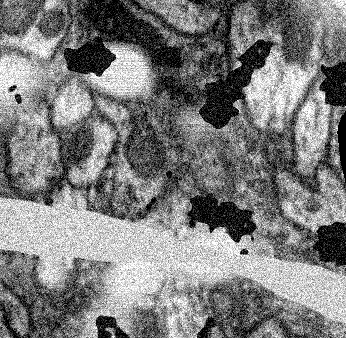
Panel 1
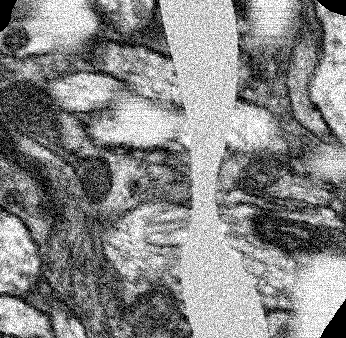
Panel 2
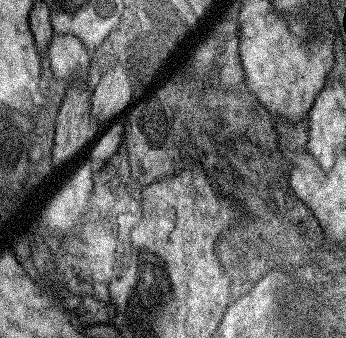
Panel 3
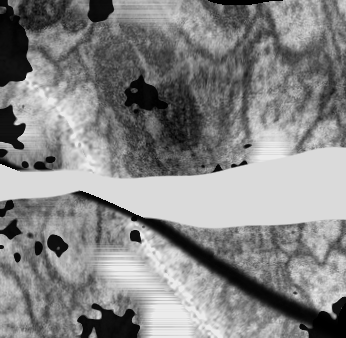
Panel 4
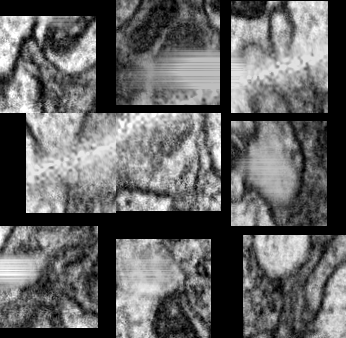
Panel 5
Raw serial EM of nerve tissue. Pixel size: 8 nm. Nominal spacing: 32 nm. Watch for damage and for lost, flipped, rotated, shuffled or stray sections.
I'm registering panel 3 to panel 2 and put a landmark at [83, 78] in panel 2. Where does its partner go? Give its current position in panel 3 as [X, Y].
[104, 80]

